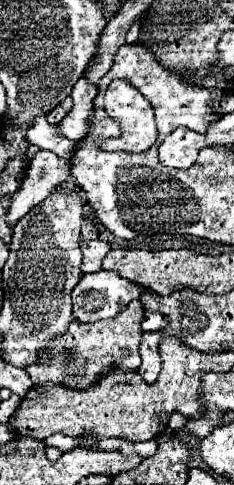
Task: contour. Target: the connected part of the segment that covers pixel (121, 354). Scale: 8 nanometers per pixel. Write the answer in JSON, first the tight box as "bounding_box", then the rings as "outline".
{"bounding_box":[27,300,143,388],"outline":[[[139,300],[129,302],[121,314],[109,320],[99,320],[93,324],[73,320],[63,336],[57,336],[43,348],[41,362],[35,366],[27,366],[27,374],[31,376],[33,384],[45,384],[47,380],[53,380],[63,386],[85,388],[91,386],[109,366],[119,366],[123,370],[137,370],[141,364],[139,356],[139,340],[143,332],[141,320],[143,320],[143,306]]]}

